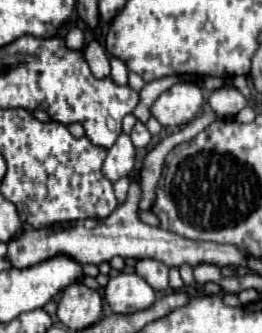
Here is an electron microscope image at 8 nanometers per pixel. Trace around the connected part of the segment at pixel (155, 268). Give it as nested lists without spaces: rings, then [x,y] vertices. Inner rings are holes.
[[[138,259],[136,273],[146,279],[146,283],[154,285],[154,289],[164,291],[168,287],[168,267],[156,259]]]

